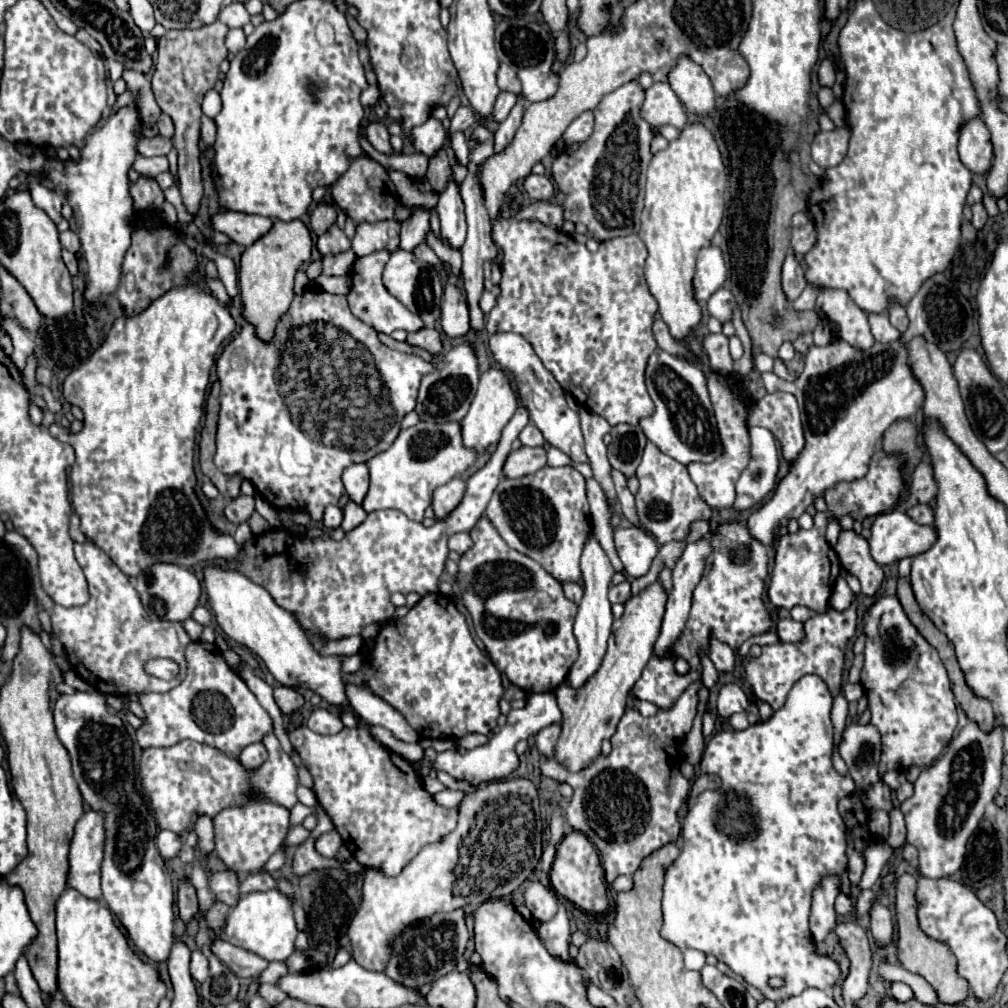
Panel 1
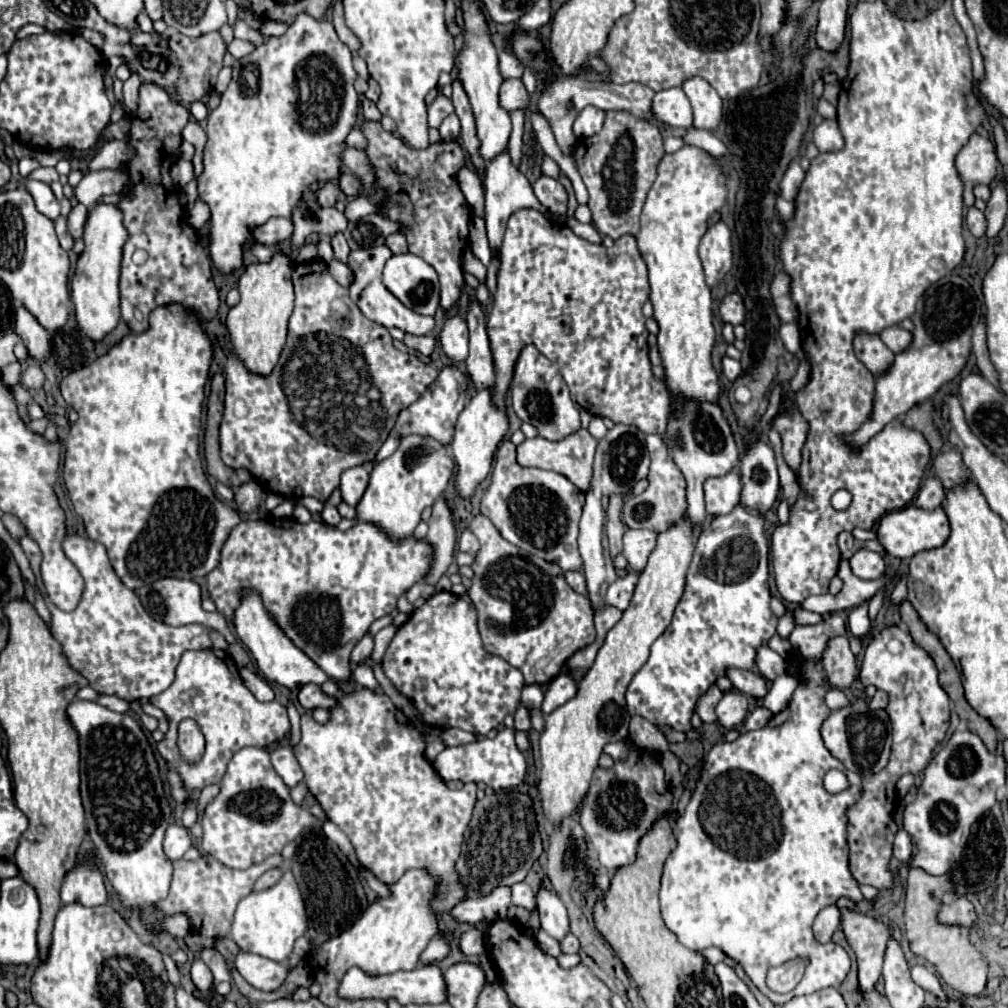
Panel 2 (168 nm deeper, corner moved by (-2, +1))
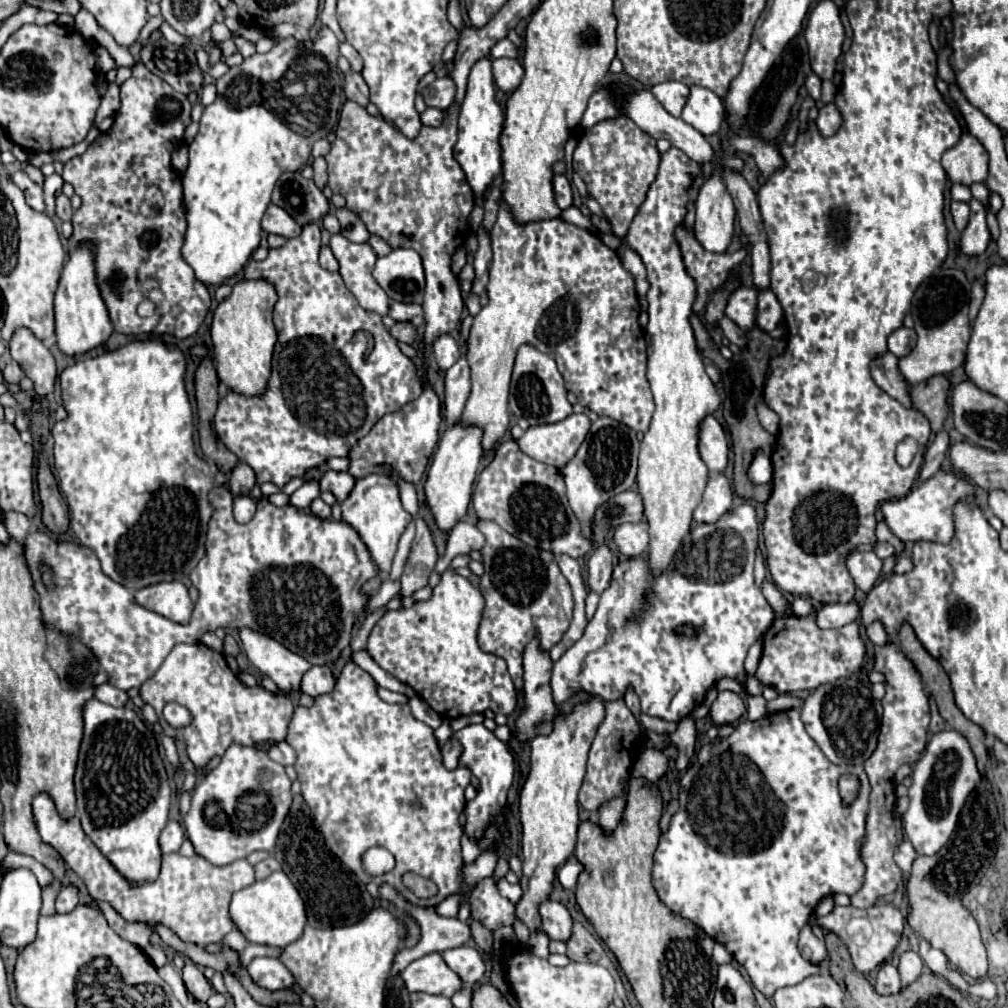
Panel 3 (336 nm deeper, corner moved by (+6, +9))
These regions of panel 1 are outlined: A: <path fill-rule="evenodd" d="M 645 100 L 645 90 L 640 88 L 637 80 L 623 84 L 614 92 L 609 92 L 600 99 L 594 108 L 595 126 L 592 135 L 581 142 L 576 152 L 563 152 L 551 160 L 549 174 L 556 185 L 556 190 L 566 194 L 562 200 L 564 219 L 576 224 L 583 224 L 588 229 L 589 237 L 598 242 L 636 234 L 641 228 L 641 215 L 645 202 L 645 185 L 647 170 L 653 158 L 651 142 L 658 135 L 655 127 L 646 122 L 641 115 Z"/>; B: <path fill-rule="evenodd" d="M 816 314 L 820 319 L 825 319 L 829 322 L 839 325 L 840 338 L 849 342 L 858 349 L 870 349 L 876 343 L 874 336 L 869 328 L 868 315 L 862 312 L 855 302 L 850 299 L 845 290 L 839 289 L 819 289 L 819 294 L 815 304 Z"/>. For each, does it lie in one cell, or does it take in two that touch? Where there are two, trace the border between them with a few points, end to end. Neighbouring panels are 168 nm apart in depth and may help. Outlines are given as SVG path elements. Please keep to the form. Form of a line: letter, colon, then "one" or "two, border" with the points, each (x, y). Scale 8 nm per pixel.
A: one
B: one

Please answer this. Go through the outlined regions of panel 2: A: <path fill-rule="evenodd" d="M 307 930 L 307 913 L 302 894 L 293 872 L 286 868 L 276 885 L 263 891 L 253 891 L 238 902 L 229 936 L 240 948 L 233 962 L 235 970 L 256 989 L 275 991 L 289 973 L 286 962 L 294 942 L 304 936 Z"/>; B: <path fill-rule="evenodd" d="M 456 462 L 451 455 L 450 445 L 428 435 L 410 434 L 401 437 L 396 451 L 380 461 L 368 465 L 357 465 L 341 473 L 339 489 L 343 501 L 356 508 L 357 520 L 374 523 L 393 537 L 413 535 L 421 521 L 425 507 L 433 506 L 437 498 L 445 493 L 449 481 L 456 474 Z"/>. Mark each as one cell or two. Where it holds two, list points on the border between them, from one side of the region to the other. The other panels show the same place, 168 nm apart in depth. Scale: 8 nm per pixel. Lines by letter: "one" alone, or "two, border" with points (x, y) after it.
A: two, border (240, 952), (246, 951), (261, 954), (285, 964)
B: two, border (370, 467), (367, 486), (356, 507)

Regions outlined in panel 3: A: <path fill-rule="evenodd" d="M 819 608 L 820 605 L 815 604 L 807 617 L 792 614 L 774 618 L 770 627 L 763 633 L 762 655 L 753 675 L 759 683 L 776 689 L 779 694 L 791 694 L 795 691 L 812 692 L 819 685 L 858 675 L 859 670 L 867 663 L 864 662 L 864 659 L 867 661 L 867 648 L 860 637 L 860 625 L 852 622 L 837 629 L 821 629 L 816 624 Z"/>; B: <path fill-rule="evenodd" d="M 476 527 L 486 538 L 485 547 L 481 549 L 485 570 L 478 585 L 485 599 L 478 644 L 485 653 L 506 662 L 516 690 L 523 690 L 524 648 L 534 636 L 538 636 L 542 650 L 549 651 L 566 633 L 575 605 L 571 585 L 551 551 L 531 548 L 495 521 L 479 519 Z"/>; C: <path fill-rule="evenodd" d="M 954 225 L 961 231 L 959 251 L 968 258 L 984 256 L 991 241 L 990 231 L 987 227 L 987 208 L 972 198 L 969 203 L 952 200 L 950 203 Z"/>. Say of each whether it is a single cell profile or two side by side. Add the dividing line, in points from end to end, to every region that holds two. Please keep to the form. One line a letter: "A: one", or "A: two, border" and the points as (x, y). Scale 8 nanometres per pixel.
A: one
B: one
C: two, border (969, 203), (968, 220), (962, 231)

